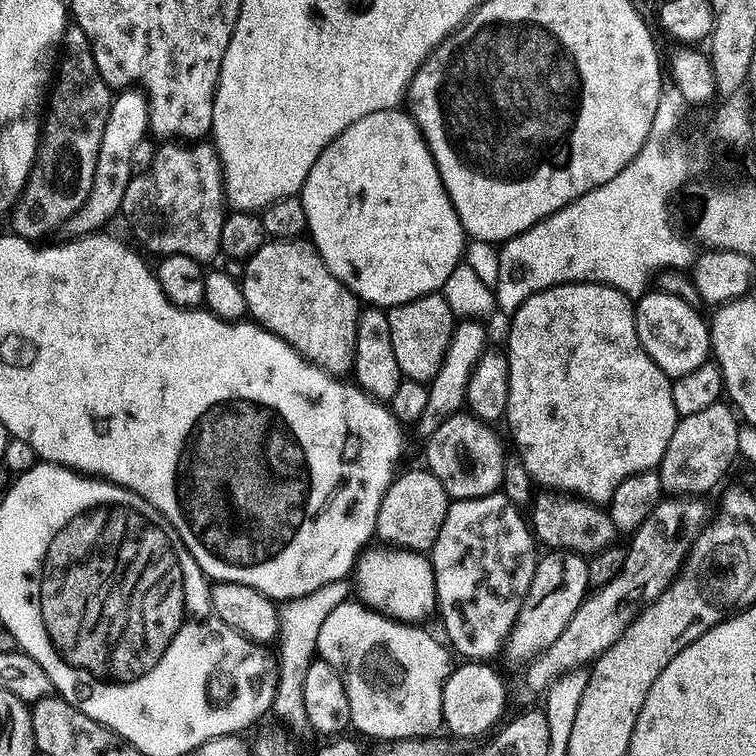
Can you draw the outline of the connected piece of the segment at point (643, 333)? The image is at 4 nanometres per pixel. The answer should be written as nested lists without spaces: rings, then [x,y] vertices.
[[[649,290],[634,304],[638,338],[650,358],[670,378],[690,374],[710,360],[710,328],[697,309],[674,294]]]

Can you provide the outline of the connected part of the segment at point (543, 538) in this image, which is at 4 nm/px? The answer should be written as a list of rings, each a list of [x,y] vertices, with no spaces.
[[[540,490],[531,497],[530,527],[535,539],[545,549],[564,549],[581,554],[593,554],[614,544],[618,533],[614,522],[603,507],[583,498],[573,498],[559,490]]]

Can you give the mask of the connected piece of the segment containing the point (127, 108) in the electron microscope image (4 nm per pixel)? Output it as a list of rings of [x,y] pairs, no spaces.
[[[140,90],[121,91],[112,101],[110,114],[106,118],[106,130],[102,130],[102,146],[98,146],[98,162],[88,201],[67,222],[66,232],[69,237],[99,233],[103,229],[100,227],[112,215],[120,212],[126,186],[134,175],[130,166],[130,157],[134,155],[134,146],[145,140],[149,132],[147,95]]]

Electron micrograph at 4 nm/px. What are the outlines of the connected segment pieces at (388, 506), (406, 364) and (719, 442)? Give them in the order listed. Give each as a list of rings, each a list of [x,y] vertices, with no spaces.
[[[431,470],[401,471],[384,489],[382,506],[376,519],[375,539],[385,540],[386,543],[393,544],[393,549],[403,550],[408,554],[431,553],[438,538],[438,530],[442,530],[442,522],[446,522],[449,503],[447,490]]]
[[[431,292],[428,296],[414,298],[405,304],[395,304],[393,308],[387,309],[387,314],[390,322],[390,342],[394,342],[394,358],[398,358],[401,377],[431,382],[438,374],[452,341],[454,317],[446,298],[440,292]]]
[[[727,403],[706,406],[698,414],[677,419],[670,446],[658,465],[660,487],[668,494],[705,494],[724,476],[738,456],[738,416]]]

